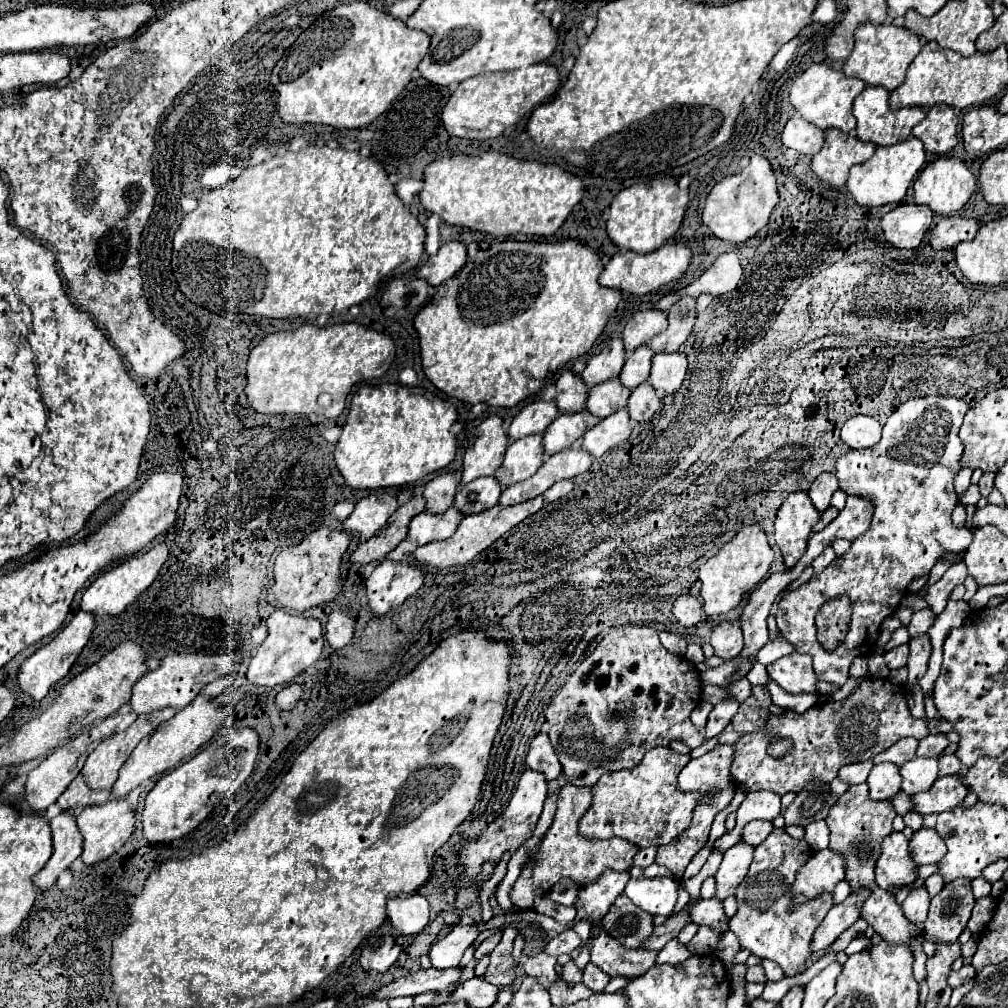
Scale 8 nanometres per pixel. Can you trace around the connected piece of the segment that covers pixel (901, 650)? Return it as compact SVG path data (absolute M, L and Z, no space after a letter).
M900 645L896 649L890 649L884 653L884 659L886 659L886 665L890 669L898 669L898 667L904 667L906 661L908 661L908 645Z

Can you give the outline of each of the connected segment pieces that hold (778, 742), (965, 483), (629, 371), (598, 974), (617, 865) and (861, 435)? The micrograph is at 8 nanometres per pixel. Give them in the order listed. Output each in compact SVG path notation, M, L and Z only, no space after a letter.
M776 737L776 739L770 741L768 751L772 753L772 757L784 757L784 755L788 755L792 751L792 743L788 739L784 739L784 737Z
M962 469L956 479L954 479L954 489L956 489L956 495L962 497L966 493L966 489L970 487L970 477L972 477L972 469Z
M642 345L640 349L636 349L636 353L630 353L626 357L624 369L620 373L620 383L628 389L634 389L640 383L644 383L648 379L648 373L650 373L652 355L654 355L654 351L648 345Z
M588 963L584 969L584 985L590 987L592 991L604 991L604 987L608 985L610 977L594 963Z
M564 785L558 795L558 809L552 821L552 827L548 829L546 837L540 843L540 849L534 853L534 859L528 861L512 885L510 901L514 905L520 905L522 909L530 909L534 899L538 895L544 895L552 889L554 883L558 883L562 877L570 877L578 885L590 885L600 877L604 869L612 871L628 871L632 867L632 857L636 855L638 847L624 839L608 839L608 841L588 841L582 835L578 835L578 821L584 815L584 811L590 807L592 791L590 787L576 787L576 785Z
M856 415L848 419L842 427L842 441L850 449L862 449L862 447L872 447L880 441L882 425L868 415Z

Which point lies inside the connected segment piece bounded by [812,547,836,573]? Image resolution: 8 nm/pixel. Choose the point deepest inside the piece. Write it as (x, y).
(828, 556)

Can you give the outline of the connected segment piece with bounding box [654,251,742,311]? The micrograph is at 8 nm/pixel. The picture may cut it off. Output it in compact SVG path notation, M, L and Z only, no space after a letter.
M732 251L724 253L714 261L714 265L710 269L706 269L702 273L700 279L696 279L694 283L690 283L686 289L678 291L678 293L662 297L654 307L660 311L668 311L684 295L700 297L702 293L708 293L712 297L722 297L722 295L730 293L732 289L736 289L740 277L742 277L742 265L740 265L736 253L732 253Z

